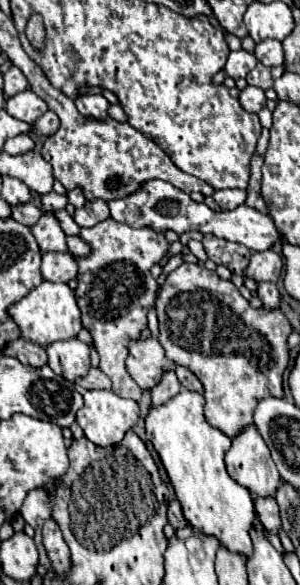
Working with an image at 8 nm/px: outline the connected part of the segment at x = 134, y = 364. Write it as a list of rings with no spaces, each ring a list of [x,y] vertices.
[[[149,337],[145,341],[137,339],[135,343],[131,343],[127,371],[141,389],[151,391],[173,367],[175,363],[165,357],[165,351],[157,339]]]

